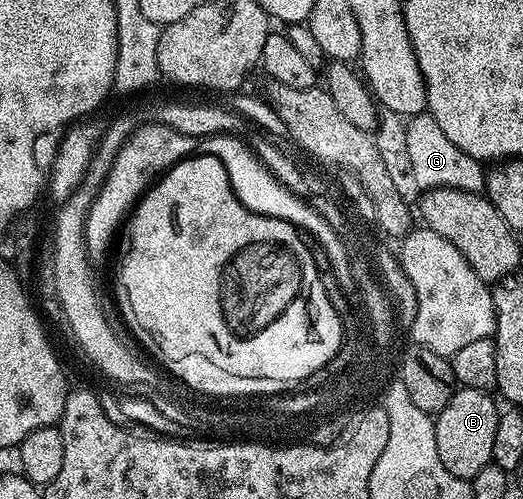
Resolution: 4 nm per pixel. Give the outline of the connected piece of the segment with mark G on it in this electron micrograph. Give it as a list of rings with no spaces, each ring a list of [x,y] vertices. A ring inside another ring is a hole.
[[[424,111],[408,120],[406,139],[415,178],[423,191],[446,188],[477,193],[486,188],[487,171],[482,162],[475,161],[455,143],[450,142],[430,113]]]

